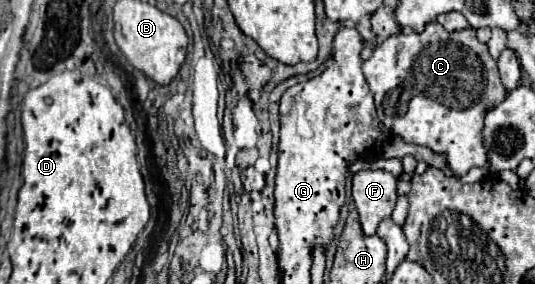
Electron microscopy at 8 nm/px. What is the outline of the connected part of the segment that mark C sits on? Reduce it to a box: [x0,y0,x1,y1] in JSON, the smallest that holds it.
[363,22,507,134]

